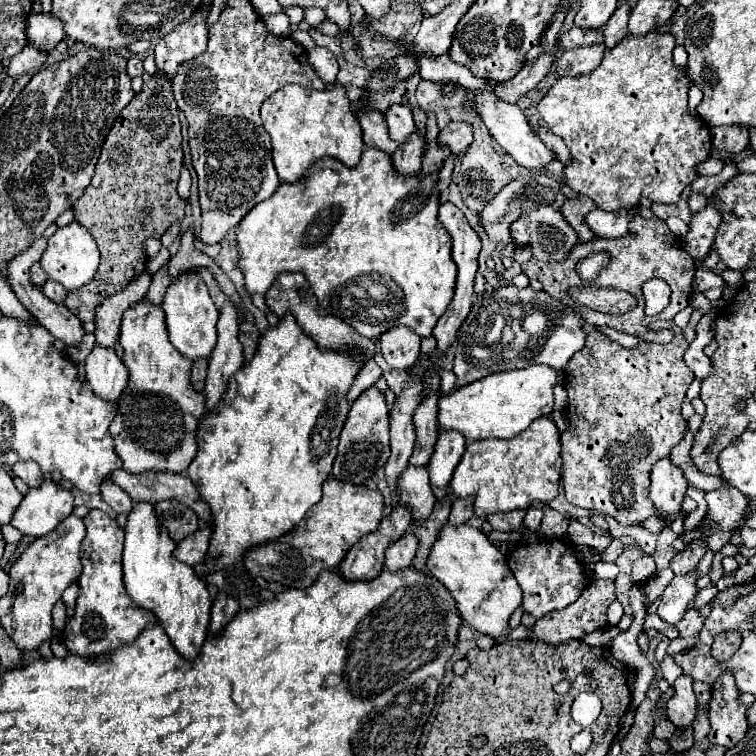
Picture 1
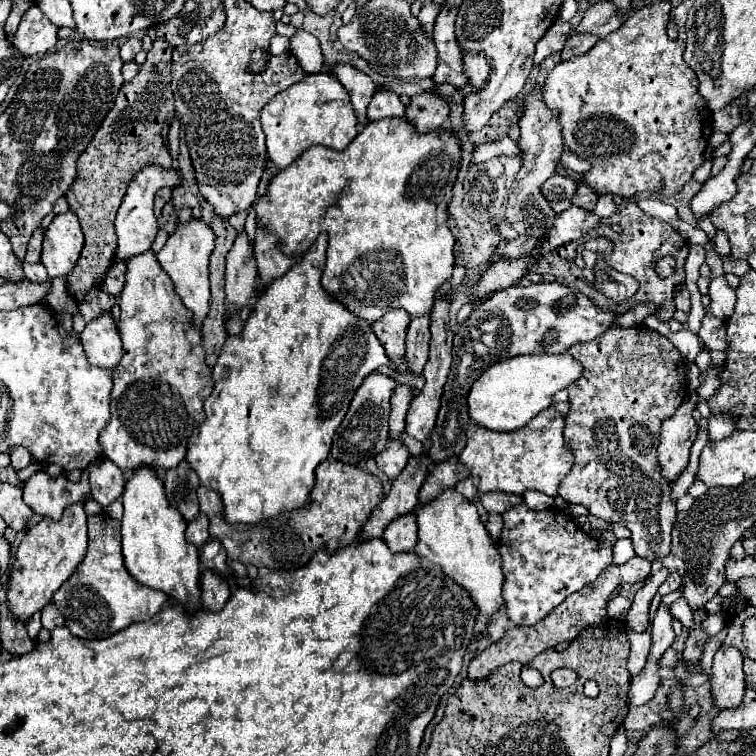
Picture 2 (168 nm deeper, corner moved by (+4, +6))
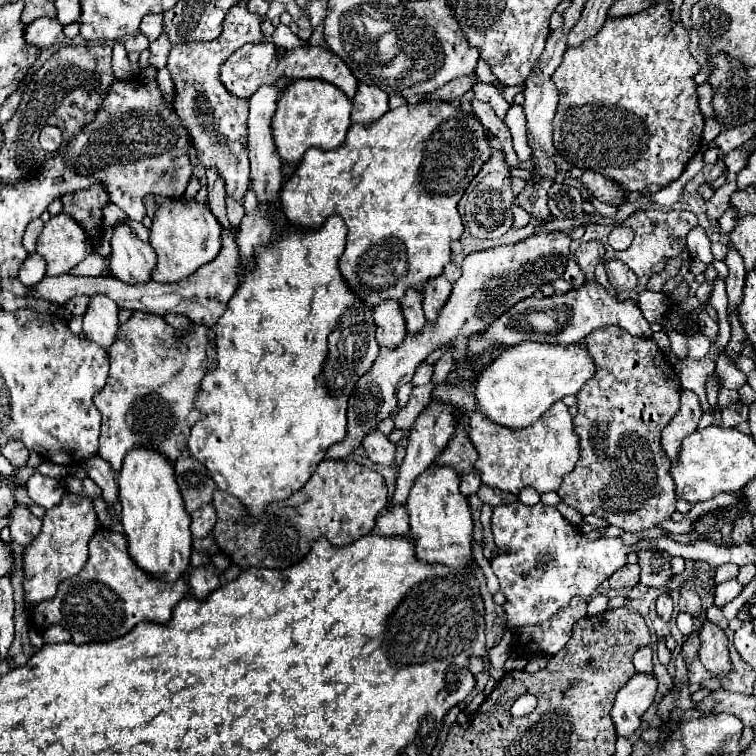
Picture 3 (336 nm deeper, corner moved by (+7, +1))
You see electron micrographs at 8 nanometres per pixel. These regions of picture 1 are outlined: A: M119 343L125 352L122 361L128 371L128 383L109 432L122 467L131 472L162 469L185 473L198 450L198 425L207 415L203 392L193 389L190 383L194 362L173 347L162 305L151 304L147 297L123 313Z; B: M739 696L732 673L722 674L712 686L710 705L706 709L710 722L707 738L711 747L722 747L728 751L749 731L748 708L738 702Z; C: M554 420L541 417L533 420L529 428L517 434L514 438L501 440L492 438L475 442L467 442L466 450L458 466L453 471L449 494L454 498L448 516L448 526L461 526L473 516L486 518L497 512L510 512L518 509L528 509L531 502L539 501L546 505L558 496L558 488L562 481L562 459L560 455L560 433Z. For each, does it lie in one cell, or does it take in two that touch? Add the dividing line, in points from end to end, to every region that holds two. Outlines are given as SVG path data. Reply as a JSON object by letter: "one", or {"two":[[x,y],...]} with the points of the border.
{"A":"one","B":"one","C":{"two":[[454,499],[470,496],[473,499],[472,509],[474,513]]}}

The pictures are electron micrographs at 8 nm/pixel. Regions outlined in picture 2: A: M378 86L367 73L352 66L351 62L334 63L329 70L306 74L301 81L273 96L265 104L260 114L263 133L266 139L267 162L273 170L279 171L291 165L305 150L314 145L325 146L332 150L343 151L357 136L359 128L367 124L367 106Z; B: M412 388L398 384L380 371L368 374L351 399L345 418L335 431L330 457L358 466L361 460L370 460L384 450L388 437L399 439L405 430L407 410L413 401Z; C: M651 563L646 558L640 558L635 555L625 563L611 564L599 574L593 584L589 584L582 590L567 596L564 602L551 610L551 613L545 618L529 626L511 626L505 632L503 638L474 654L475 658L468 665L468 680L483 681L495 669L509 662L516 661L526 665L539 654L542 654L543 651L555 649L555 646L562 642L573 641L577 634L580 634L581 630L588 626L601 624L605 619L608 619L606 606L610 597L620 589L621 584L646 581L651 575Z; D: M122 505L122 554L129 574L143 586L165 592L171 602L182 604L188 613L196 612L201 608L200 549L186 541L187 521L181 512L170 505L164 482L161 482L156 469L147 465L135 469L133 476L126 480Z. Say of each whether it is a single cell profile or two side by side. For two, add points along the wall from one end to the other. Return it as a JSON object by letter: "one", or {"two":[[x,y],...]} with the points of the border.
{"A":{"two":[[327,71],[344,87],[359,127]]},"B":{"two":[[398,384],[390,395],[390,412],[387,420],[389,435]]},"C":"one","D":"one"}

